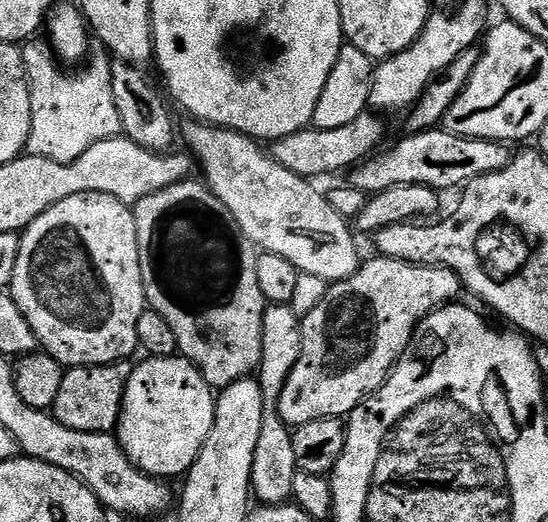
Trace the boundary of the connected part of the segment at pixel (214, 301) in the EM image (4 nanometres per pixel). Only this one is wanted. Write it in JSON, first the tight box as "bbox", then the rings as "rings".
{"bbox":[134,179,266,391],"rings":[[[185,179],[176,185],[158,191],[154,195],[146,195],[146,199],[142,199],[134,206],[136,226],[138,227],[138,251],[142,263],[142,279],[144,280],[144,295],[147,304],[154,311],[158,311],[158,315],[162,315],[162,319],[166,319],[166,323],[170,323],[170,328],[174,330],[174,339],[178,339],[179,352],[200,370],[200,374],[206,379],[206,383],[212,386],[213,390],[219,391],[226,388],[227,385],[233,385],[236,381],[251,378],[259,370],[262,359],[262,319],[266,302],[262,295],[262,287],[258,287],[258,250],[256,246],[238,227],[234,215],[230,215],[230,211],[224,204],[213,200],[211,202],[212,209],[208,209],[210,190],[207,184],[197,181],[196,179]]]}

